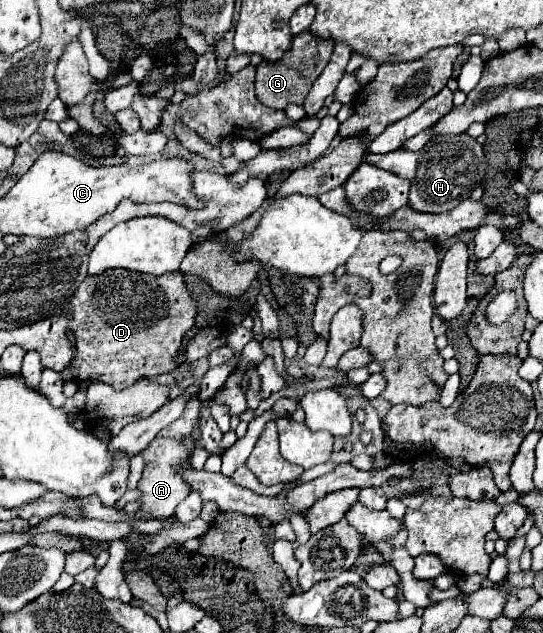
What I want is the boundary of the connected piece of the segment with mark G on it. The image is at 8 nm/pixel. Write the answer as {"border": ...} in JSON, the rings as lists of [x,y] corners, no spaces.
{"border":[[[309,29],[295,35],[293,49],[289,49],[283,61],[277,63],[261,61],[261,65],[257,67],[257,81],[255,81],[257,99],[271,109],[285,109],[289,103],[303,105],[315,77],[319,77],[319,73],[325,69],[331,53],[333,53],[331,39],[317,39]]]}

